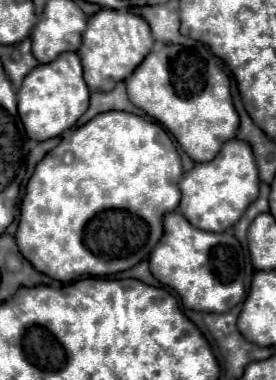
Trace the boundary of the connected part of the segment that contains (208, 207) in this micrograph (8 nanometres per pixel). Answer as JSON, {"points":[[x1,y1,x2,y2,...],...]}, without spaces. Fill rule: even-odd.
{"points":[[230,139,222,145,220,153,212,161,198,163,188,173,184,173,182,181,178,183,182,193,180,213,184,213,184,217,188,217,188,221,192,221,192,225,198,229,214,233,226,231,258,197,258,183,258,167,250,143]]}

